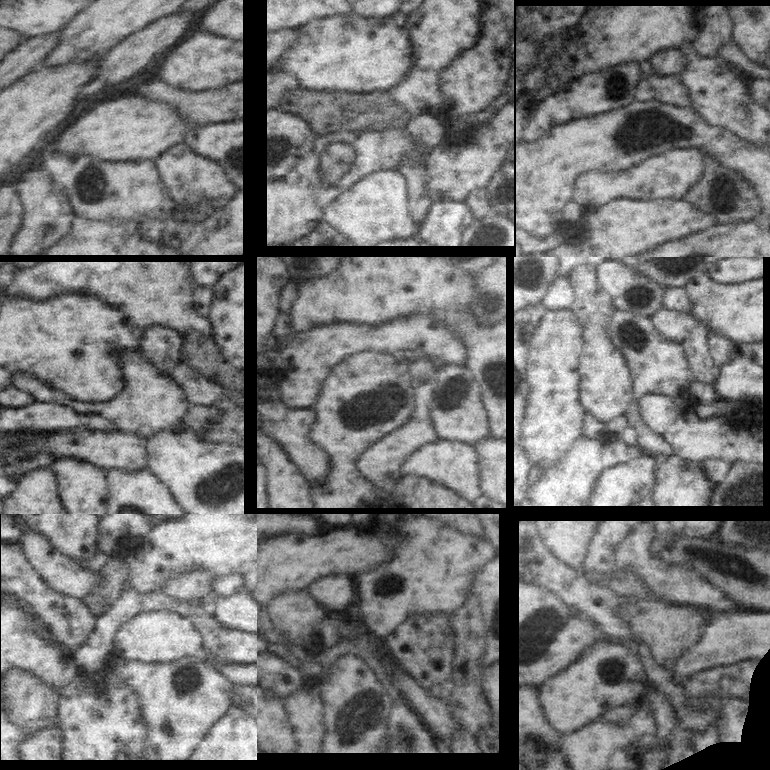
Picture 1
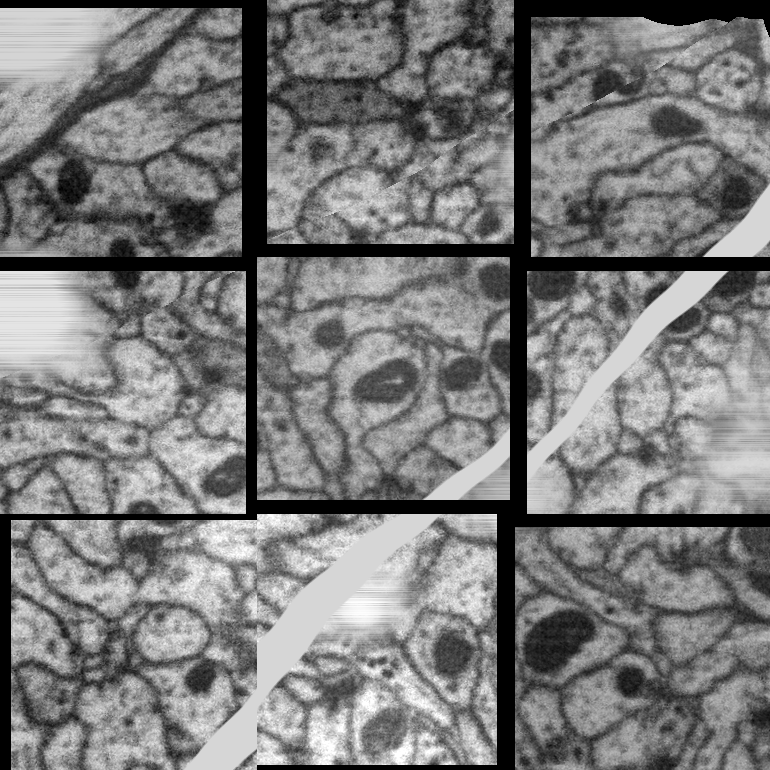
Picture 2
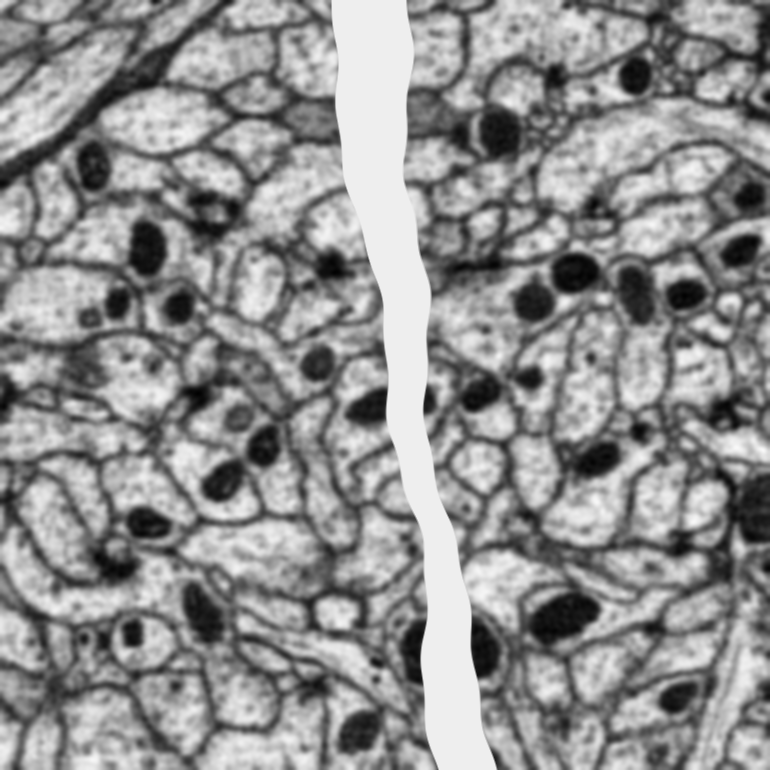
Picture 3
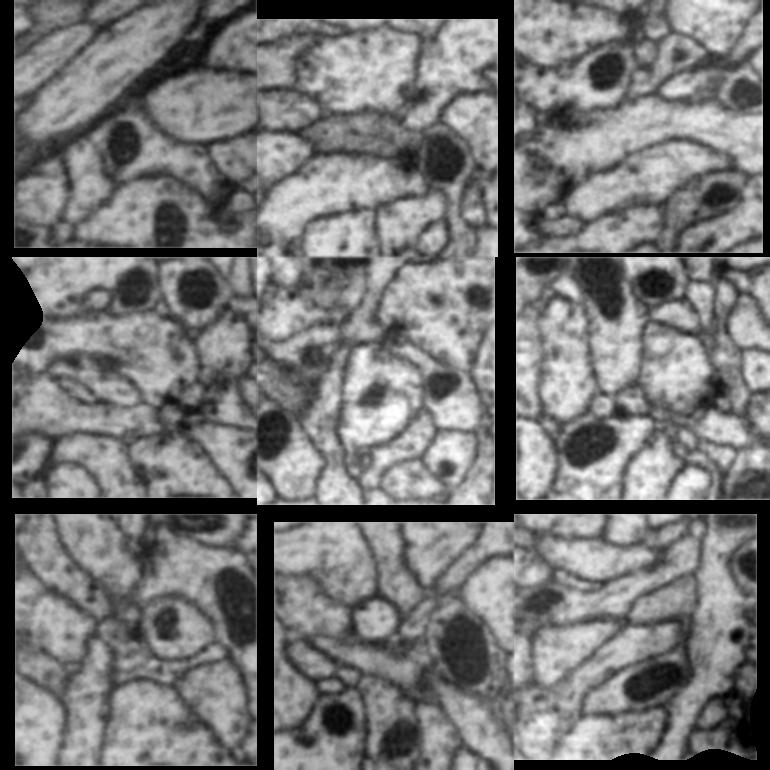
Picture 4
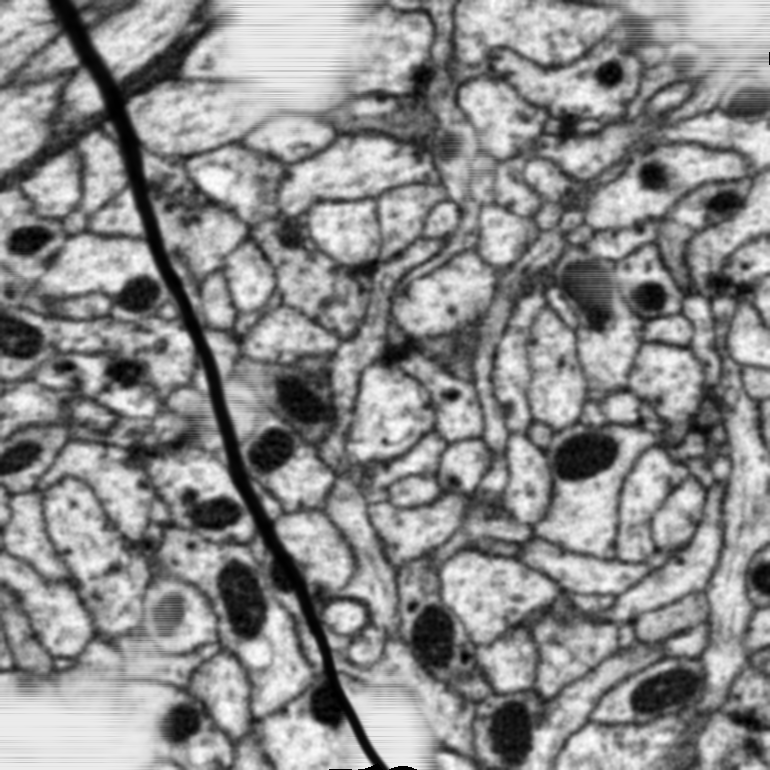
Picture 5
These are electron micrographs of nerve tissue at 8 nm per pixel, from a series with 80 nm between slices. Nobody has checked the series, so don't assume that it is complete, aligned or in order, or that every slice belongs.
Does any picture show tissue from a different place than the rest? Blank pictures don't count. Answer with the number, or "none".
none

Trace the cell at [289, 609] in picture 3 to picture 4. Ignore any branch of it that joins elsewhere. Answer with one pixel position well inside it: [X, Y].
[295, 601]

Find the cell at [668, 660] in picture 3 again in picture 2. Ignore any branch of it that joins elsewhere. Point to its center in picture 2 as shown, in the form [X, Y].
[751, 646]

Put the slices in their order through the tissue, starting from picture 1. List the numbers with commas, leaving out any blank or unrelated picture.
1, 2, 3, 4, 5

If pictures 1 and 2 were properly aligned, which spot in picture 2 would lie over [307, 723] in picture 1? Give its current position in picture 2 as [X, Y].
[331, 744]

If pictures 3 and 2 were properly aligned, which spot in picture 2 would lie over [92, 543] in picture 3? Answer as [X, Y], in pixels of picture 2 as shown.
[119, 533]

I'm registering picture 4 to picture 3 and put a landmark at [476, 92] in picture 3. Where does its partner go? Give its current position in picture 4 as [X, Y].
[420, 115]

